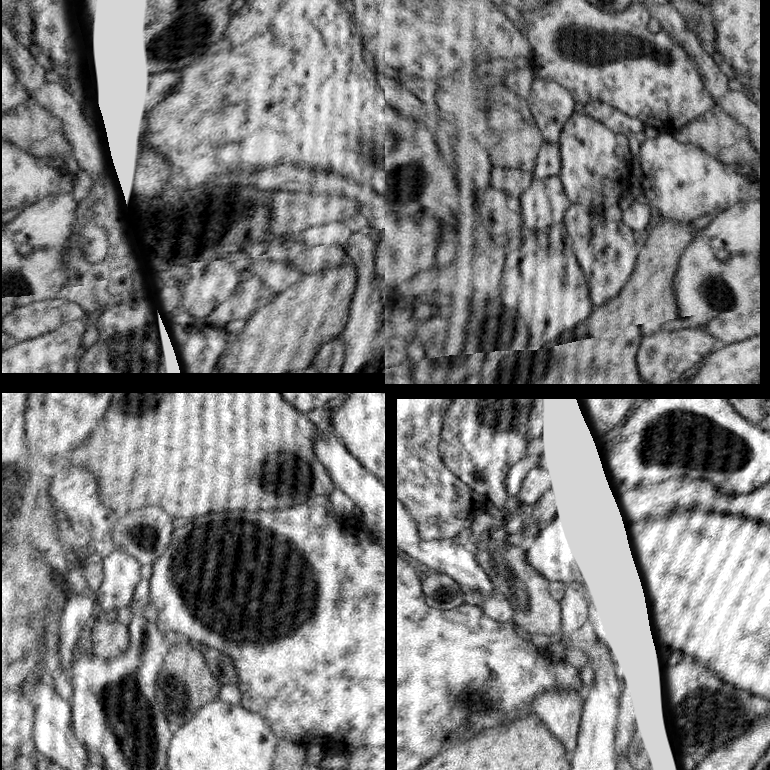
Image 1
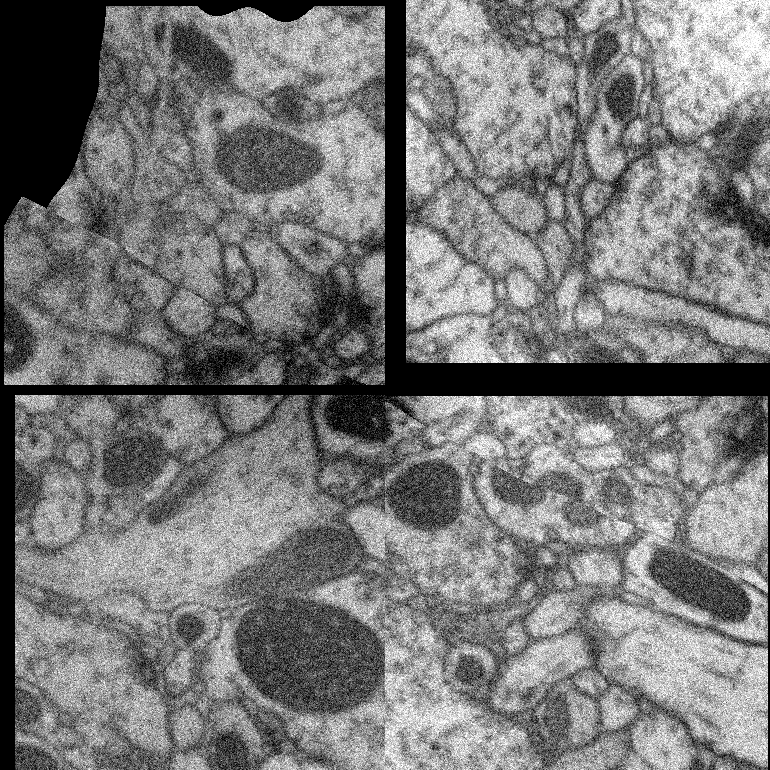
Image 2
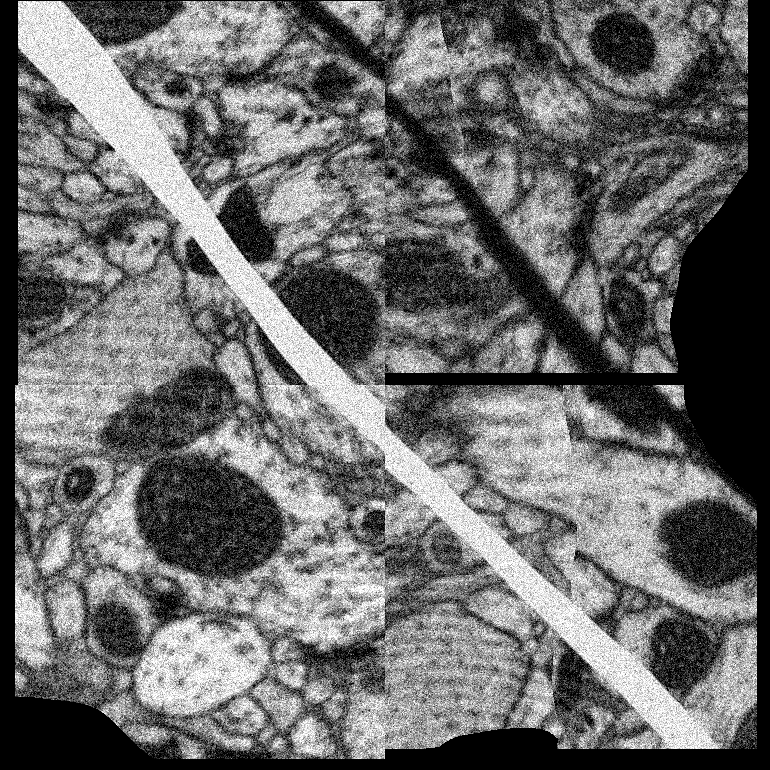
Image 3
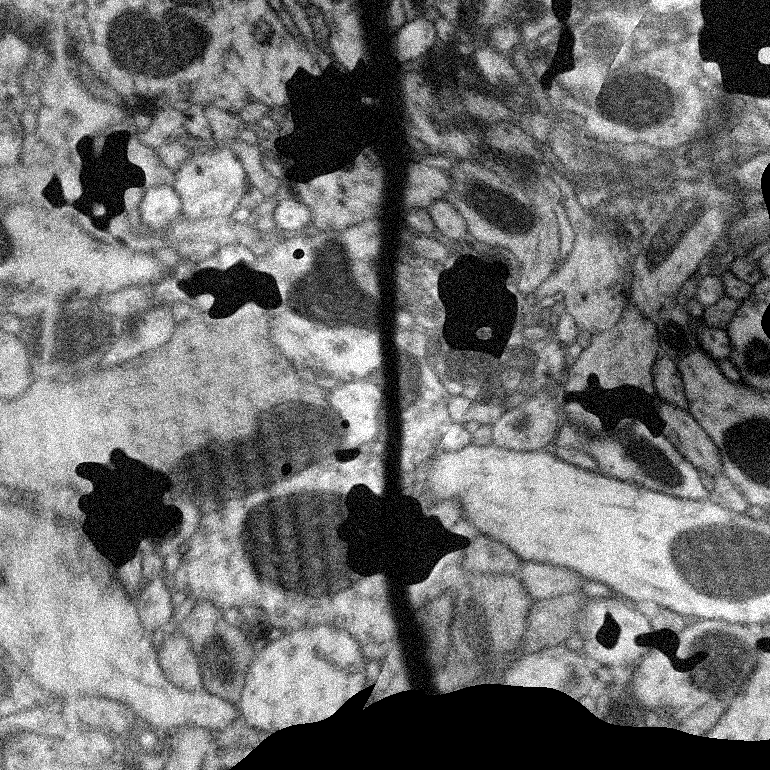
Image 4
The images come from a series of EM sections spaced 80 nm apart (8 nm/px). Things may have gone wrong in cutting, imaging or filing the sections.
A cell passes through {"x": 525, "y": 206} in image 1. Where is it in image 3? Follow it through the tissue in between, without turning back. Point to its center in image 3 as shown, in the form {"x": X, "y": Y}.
{"x": 83, "y": 187}

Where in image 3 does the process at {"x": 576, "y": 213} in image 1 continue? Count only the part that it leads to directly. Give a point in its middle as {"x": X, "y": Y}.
{"x": 136, "y": 249}

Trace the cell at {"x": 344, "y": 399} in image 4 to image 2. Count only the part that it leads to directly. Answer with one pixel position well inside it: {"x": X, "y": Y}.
{"x": 371, "y": 524}

